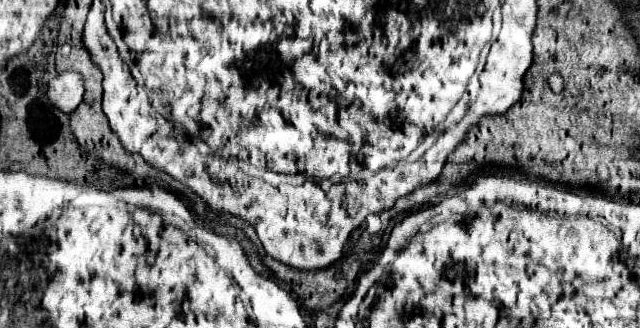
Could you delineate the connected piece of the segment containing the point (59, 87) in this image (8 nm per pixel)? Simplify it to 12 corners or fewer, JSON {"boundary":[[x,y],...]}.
{"boundary":[[65,72],[49,82],[49,104],[71,114],[83,100],[81,74]]}

